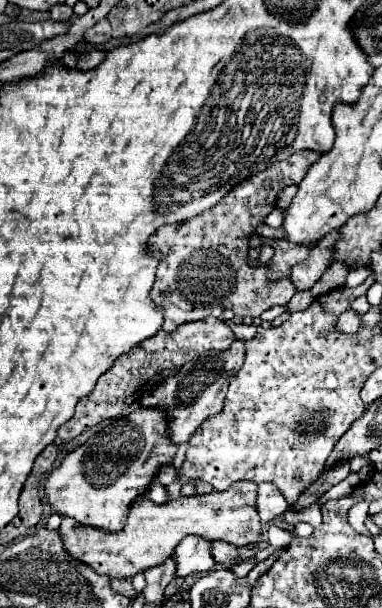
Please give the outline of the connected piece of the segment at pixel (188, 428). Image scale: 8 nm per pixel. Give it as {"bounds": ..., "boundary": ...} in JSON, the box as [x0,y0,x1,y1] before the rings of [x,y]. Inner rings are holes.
{"bounds":[141,341,243,445],"boundary":[[[233,341],[227,351],[207,351],[199,359],[187,361],[177,375],[165,379],[163,383],[155,385],[141,397],[141,407],[157,407],[163,409],[169,417],[169,439],[171,443],[179,445],[191,439],[197,427],[211,415],[217,415],[223,409],[223,399],[229,387],[231,377],[239,371],[243,363],[243,343]]]}

